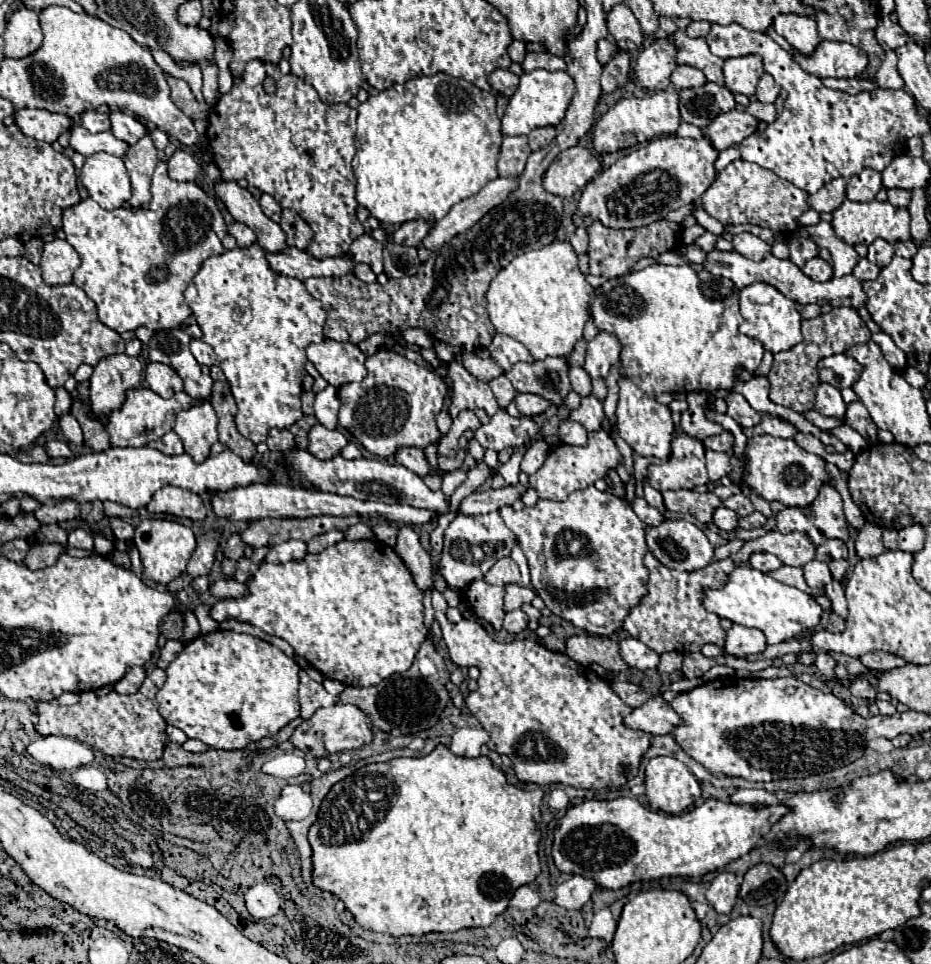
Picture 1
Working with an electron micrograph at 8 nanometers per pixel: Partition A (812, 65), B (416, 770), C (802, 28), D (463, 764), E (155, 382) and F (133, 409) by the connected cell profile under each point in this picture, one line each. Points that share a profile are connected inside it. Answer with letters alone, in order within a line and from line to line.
A
B D
C
E
F

